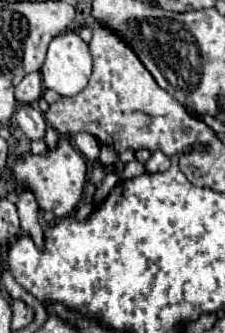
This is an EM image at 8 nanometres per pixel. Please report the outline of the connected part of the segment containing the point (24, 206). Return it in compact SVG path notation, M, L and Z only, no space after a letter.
M22 191L22 195L18 195L18 217L20 217L20 227L24 235L30 235L38 247L42 247L42 227L38 223L38 205L34 203L34 195L30 195L30 191Z

